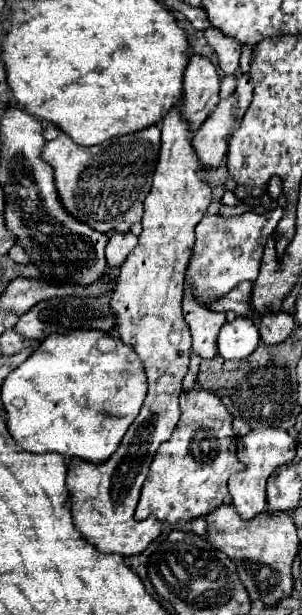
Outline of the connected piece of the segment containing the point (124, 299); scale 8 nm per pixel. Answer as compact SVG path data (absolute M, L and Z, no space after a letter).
M174 107L162 119L160 159L158 159L158 165L154 171L152 189L144 199L142 233L138 237L136 249L128 255L128 259L120 267L120 277L118 277L118 283L116 283L112 299L110 299L110 305L112 305L116 317L120 319L120 327L118 327L120 339L126 345L130 345L138 353L140 361L144 363L144 369L148 375L148 395L146 395L146 401L142 405L140 415L134 419L128 433L124 435L120 447L116 449L116 453L108 461L94 465L94 463L86 463L80 459L70 459L70 463L68 463L66 483L68 483L72 505L74 505L76 527L80 529L80 533L88 541L92 541L92 545L98 547L100 553L118 553L122 557L140 555L162 533L162 523L156 517L148 517L146 521L134 521L134 509L136 509L138 493L140 493L138 483L142 483L146 479L146 473L150 469L150 461L152 461L156 449L172 435L172 429L176 427L176 421L180 417L178 395L182 391L182 379L188 371L188 355L190 355L190 347L192 347L190 329L184 321L182 307L180 307L182 291L184 291L184 275L186 275L186 267L188 267L188 261L192 257L192 249L194 249L194 229L200 223L200 219L204 217L206 207L212 201L212 189L204 181L200 181L200 177L196 177L198 167L200 167L198 157L190 145L188 123L184 117L178 115L178 109Z

